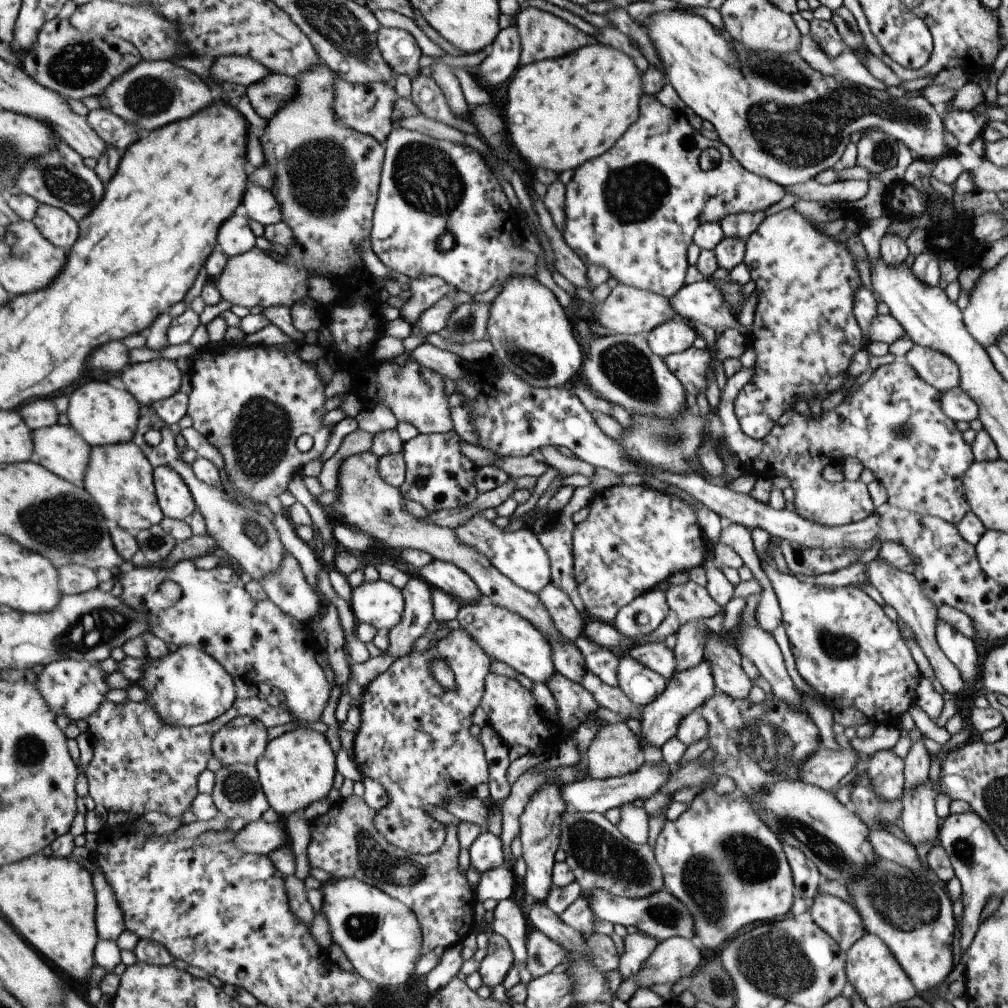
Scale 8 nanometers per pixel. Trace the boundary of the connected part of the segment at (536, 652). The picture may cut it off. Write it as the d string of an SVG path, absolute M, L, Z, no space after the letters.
M483 600L481 603L463 604L457 619L461 629L470 633L492 660L505 662L533 683L547 685L557 675L550 642L530 620L518 612Z

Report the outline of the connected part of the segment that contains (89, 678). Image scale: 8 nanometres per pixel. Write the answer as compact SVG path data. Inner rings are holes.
M63 659L43 668L38 676L37 686L57 716L68 716L73 723L75 720L87 721L106 702L105 695L111 689L110 684L107 684L107 675L97 662Z

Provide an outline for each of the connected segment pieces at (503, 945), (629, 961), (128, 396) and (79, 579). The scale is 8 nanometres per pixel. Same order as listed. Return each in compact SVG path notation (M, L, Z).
M493 932L489 936L486 955L479 965L482 984L500 991L504 980L510 974L510 970L515 968L516 963L514 950L507 937Z
M643 933L626 934L622 938L624 952L618 958L618 973L621 980L634 977L642 967L644 960L654 951L658 943L654 938Z
M91 380L70 394L66 415L70 425L92 447L102 447L132 441L138 430L141 410L138 400L121 385L110 380Z
M79 563L61 565L58 576L61 590L66 595L78 595L99 586L95 570Z

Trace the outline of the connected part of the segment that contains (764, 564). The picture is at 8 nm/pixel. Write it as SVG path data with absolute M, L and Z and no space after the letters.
M759 527L752 528L750 535L762 572L768 577L775 593L782 614L780 624L786 632L799 676L820 698L829 700L831 704L839 704L841 698L841 708L849 706L858 710L875 726L897 727L899 716L916 699L915 687L921 676L909 654L905 640L898 631L896 622L887 618L881 605L877 605L864 591L855 586L829 588L813 582L800 583L794 575L777 572L775 564L771 564L766 556L766 546L770 536Z

